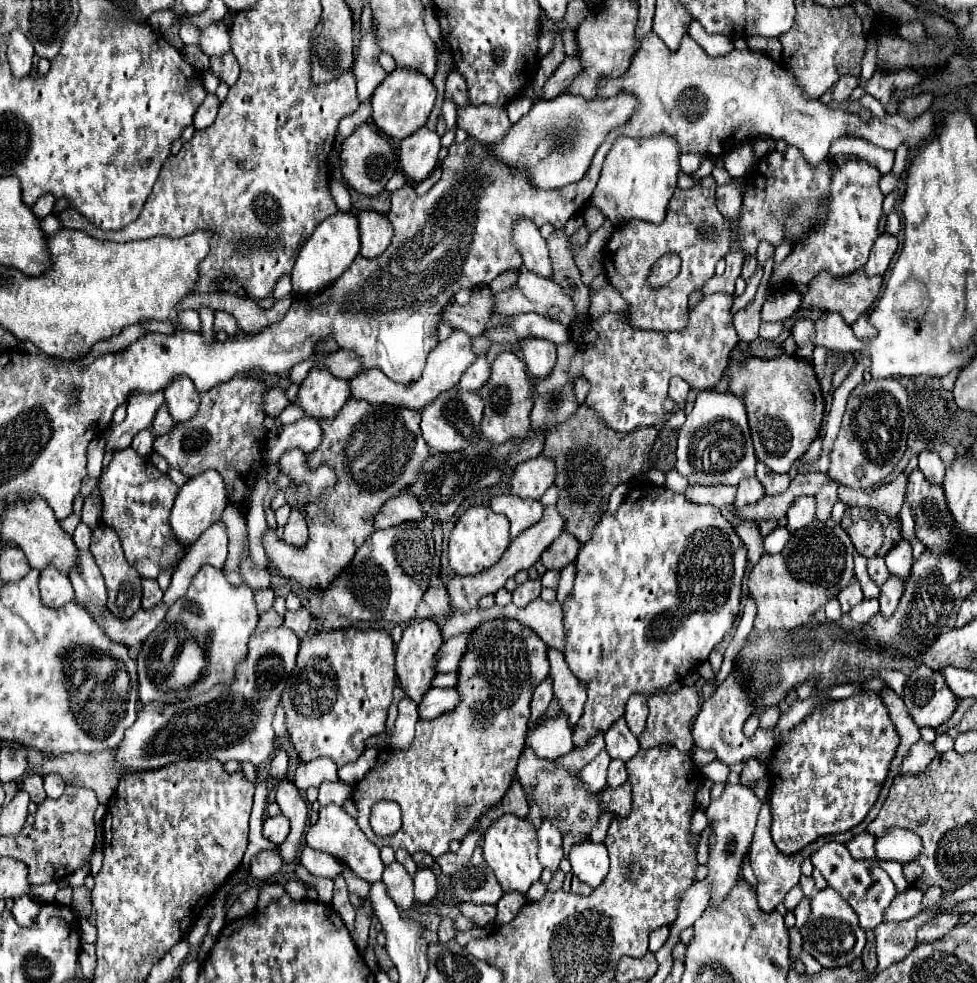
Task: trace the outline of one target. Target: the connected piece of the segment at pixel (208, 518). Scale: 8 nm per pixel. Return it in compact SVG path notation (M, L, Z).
M206 470L194 478L190 478L178 492L176 496L176 502L174 502L174 508L172 508L172 514L170 514L170 528L172 528L172 534L174 538L184 546L192 546L192 542L196 542L196 538L200 538L200 534L216 524L216 520L220 520L224 508L228 504L228 498L226 498L226 490L224 490L224 482L220 478L220 474L216 474L214 470Z

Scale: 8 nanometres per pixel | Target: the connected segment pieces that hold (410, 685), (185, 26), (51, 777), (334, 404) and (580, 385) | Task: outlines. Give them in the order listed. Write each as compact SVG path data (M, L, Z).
M426 618L422 622L412 622L404 630L402 640L396 646L396 674L398 674L400 686L408 694L408 698L412 698L416 704L422 702L424 694L432 688L432 680L438 674L436 672L436 654L442 644L444 644L444 638L440 634L438 624L430 618Z
M188 18L182 20L182 26L180 26L180 38L184 44L198 44L198 38L200 38L200 28L194 26Z
M46 774L44 776L44 788L46 788L48 798L60 798L64 788L66 788L66 784L58 774Z
M314 366L300 384L298 404L316 420L332 420L350 398L350 382L336 378L328 368Z
M579 378L574 385L575 397L579 405L584 403L584 400L590 389L590 384L585 378Z

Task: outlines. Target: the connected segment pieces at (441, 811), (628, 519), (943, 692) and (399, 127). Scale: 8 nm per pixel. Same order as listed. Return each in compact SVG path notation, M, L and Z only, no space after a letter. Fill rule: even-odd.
M506 618L480 624L458 668L458 676L460 676L458 690L462 694L462 700L456 706L456 710L436 720L418 720L416 736L410 748L382 750L376 760L376 766L354 786L352 800L358 808L356 822L360 830L366 834L366 838L374 842L378 848L382 846L390 846L394 850L404 848L410 854L424 850L434 858L446 854L452 840L460 842L466 836L466 832L474 826L474 822L480 818L480 814L496 806L504 796L504 792L508 790L516 774L520 752L524 748L532 692L548 676L548 672L550 672L548 646L532 628ZM380 800L392 800L402 810L402 828L386 840L378 840L378 836L374 834L368 822L370 808ZM462 806L464 806L464 814L458 814Z
M642 484L638 488L632 488L624 502L620 504L618 512L606 512L602 514L600 522L594 528L592 538L580 548L578 558L576 558L576 582L572 596L564 604L564 616L566 616L566 648L564 656L570 666L570 670L588 686L588 700L584 706L584 714L580 716L580 722L574 728L574 746L584 746L588 738L592 738L596 732L606 732L622 714L626 700L638 692L638 694L652 694L660 688L666 688L672 682L678 682L684 678L688 672L696 670L700 662L708 658L708 654L714 650L718 642L726 636L726 632L732 628L736 616L738 616L738 606L740 606L740 586L746 570L746 546L734 532L734 528L728 524L728 520L720 514L718 508L714 506L698 506L692 504L684 498L684 494L676 494L664 486L652 486L652 484Z
M916 668L910 674L902 700L918 728L938 728L958 706L956 696L946 686L944 674L930 668Z
M396 68L390 72L384 82L372 94L372 120L380 132L394 140L404 140L418 128L422 128L432 112L436 100L436 88L432 80L424 78L424 74L416 74L414 70Z

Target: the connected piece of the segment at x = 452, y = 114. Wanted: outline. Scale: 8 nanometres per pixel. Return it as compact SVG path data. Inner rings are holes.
M444 100L444 106L442 106L442 112L440 112L440 116L438 116L438 128L436 128L436 132L442 136L446 130L450 130L450 128L454 128L454 124L456 124L456 114L458 114L458 106L454 104L454 100Z

